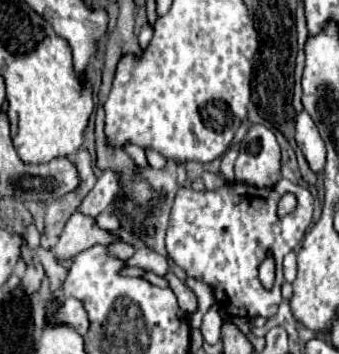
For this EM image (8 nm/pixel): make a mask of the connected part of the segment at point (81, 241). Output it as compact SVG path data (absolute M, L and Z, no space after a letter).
M77 211L69 217L57 245L53 247L53 253L59 261L63 261L63 259L75 257L77 253L89 249L95 243L111 245L111 243L117 243L117 241L119 241L119 237L115 237L113 233L101 229L93 217L81 215Z

